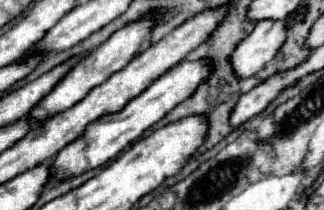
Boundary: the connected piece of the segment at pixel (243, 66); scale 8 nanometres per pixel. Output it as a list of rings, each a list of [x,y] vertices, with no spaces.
[[[259,21],[255,29],[237,43],[229,57],[233,75],[237,79],[255,75],[277,55],[277,49],[281,49],[281,41],[285,41],[285,25],[285,21]]]

